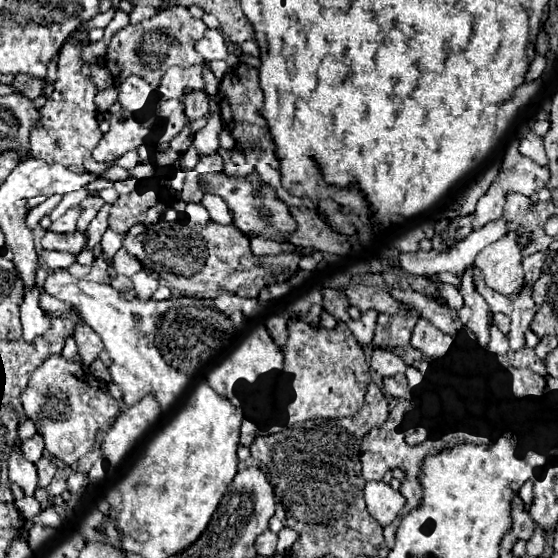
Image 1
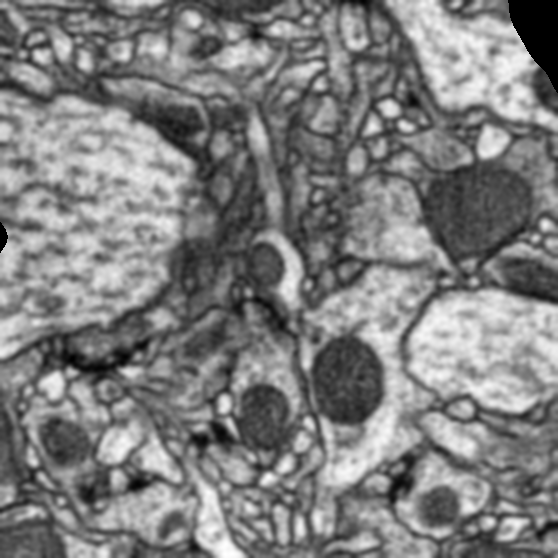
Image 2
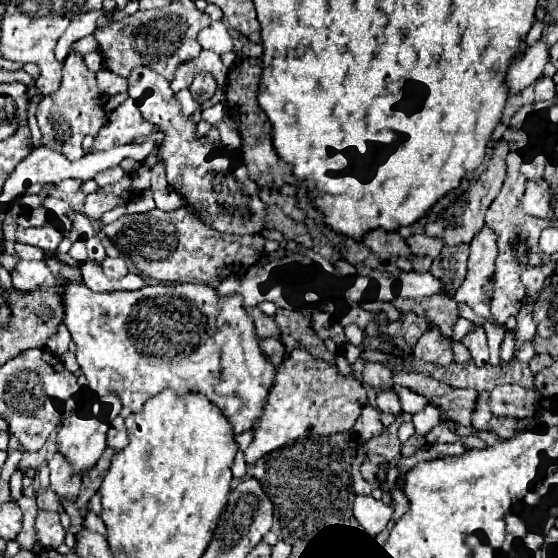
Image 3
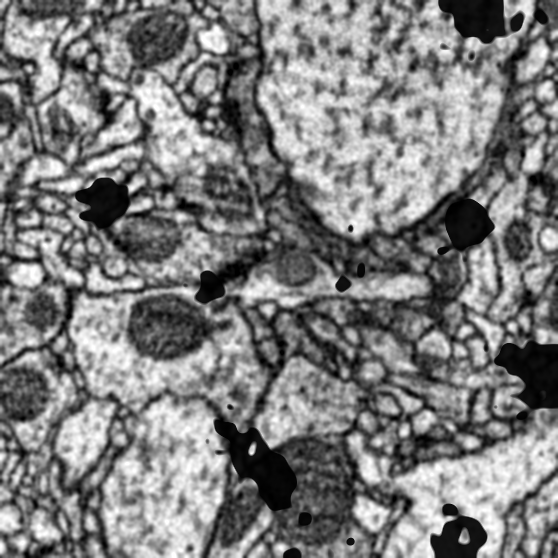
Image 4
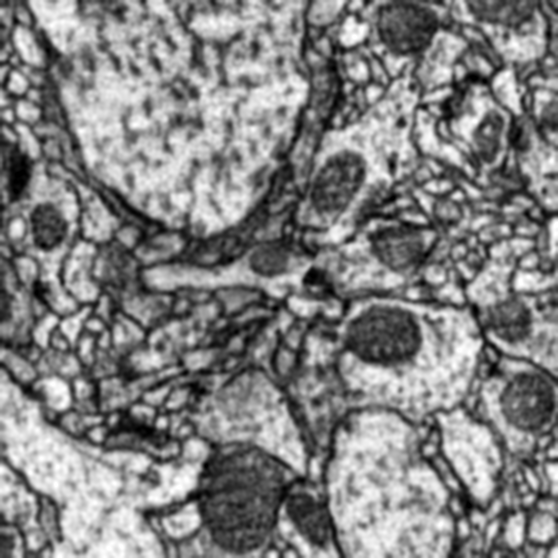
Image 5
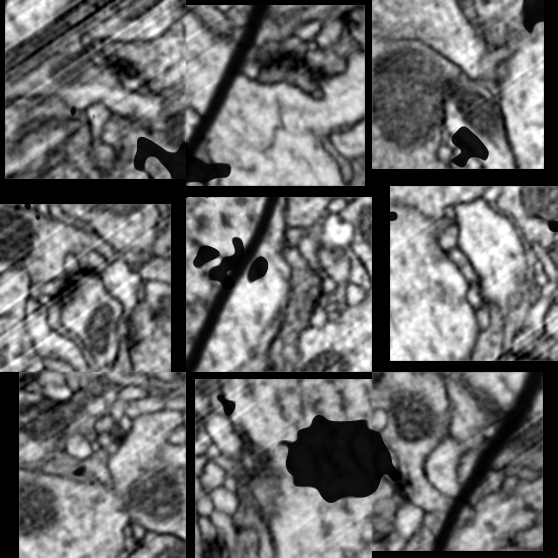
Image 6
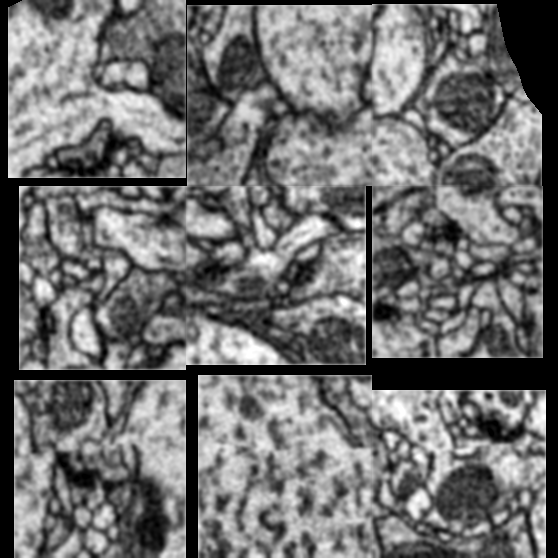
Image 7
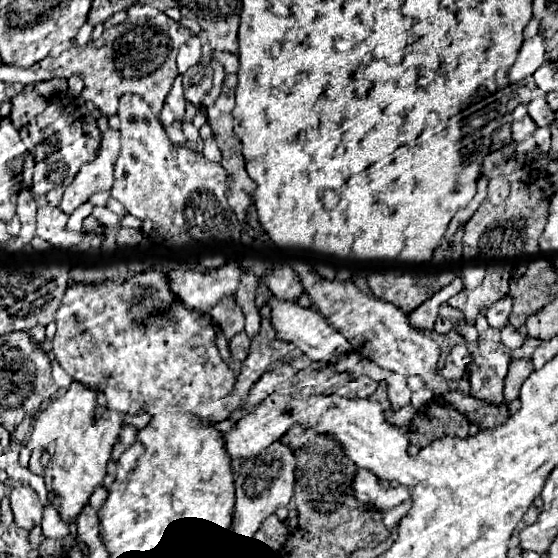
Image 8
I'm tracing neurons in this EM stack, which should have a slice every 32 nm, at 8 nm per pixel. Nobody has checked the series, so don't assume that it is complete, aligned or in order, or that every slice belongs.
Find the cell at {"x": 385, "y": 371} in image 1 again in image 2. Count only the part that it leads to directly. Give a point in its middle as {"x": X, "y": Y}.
{"x": 356, "y": 164}

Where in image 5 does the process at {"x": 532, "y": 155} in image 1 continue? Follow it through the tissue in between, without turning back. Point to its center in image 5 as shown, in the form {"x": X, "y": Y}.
{"x": 28, "y": 146}

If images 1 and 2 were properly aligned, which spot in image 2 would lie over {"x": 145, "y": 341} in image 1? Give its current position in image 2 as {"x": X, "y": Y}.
{"x": 359, "y": 431}

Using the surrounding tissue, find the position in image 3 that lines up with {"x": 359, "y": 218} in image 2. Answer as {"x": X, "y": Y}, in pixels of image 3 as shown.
{"x": 324, "y": 369}

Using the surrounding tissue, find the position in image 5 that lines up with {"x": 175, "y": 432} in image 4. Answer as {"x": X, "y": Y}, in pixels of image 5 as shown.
{"x": 375, "y": 441}

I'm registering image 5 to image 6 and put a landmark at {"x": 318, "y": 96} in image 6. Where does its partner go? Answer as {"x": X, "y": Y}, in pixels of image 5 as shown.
{"x": 150, "y": 479}

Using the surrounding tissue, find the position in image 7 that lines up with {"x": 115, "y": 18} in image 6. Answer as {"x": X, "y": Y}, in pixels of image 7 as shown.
{"x": 309, "y": 323}

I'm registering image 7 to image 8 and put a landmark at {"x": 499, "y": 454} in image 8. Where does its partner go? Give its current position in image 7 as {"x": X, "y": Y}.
{"x": 22, "y": 145}

